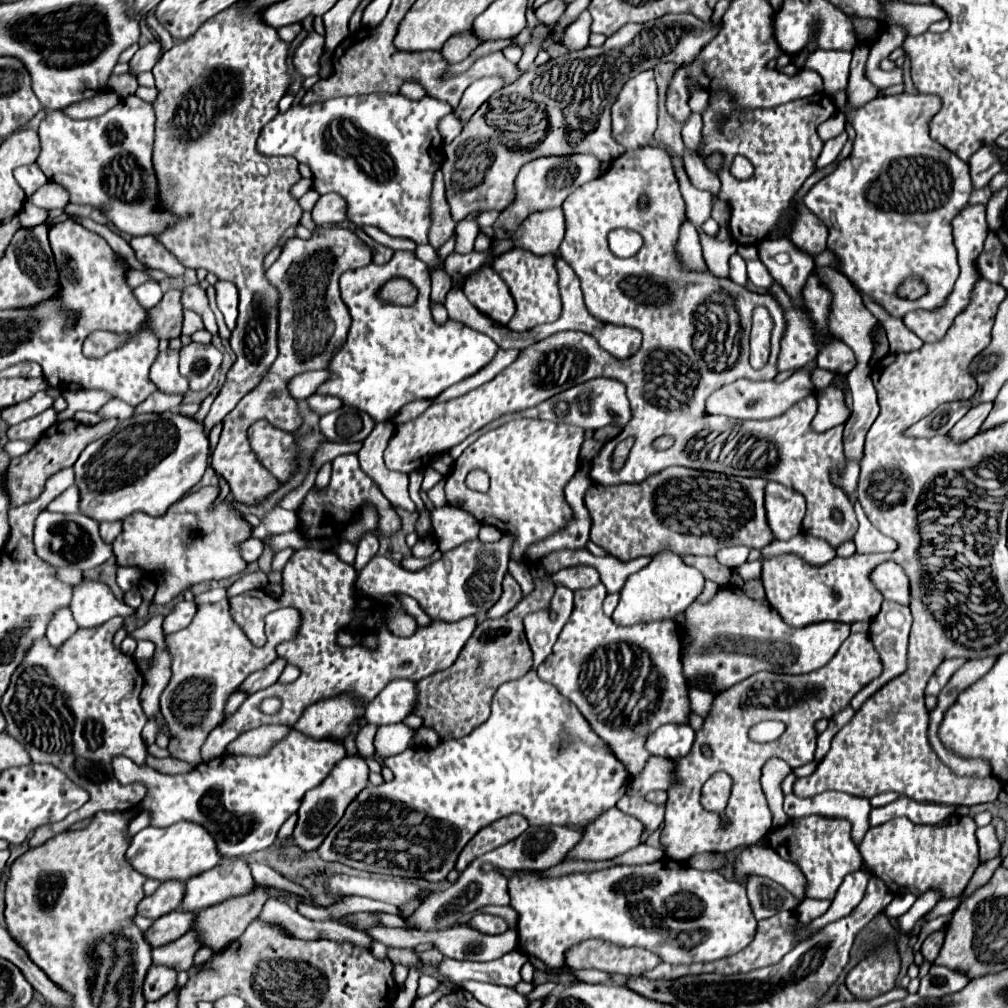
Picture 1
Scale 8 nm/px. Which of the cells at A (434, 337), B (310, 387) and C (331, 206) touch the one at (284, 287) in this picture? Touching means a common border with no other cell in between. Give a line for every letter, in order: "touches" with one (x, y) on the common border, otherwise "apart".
A: touches (346, 307)
B: touches (297, 375)
C: touches (328, 226)

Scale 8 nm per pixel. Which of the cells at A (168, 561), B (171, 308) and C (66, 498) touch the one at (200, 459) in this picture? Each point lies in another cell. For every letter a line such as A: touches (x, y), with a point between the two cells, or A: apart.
A: touches (155, 515)
B: apart
C: touches (80, 497)

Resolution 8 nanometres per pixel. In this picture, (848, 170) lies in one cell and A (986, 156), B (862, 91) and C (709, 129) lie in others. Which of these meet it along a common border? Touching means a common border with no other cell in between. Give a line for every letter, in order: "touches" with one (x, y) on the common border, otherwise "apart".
A: touches (970, 175)
B: touches (861, 105)
C: touches (834, 103)

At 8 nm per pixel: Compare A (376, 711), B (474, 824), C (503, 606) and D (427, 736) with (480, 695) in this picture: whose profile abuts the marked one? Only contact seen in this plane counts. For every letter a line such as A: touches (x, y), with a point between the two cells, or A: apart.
A: touches (417, 696)
B: touches (490, 707)
C: touches (505, 613)
D: touches (433, 730)

